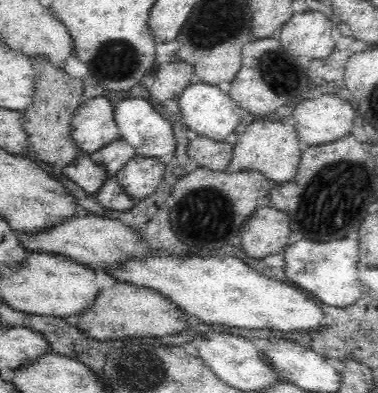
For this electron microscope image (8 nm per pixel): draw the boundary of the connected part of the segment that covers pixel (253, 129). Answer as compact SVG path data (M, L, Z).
M257 119L246 127L233 146L233 158L228 171L237 173L257 171L278 187L296 179L303 146L298 142L294 125L284 124L282 121Z

